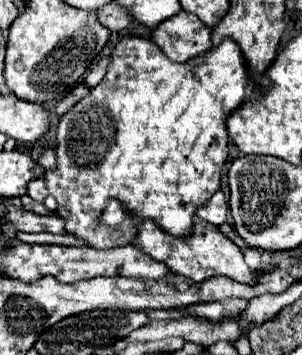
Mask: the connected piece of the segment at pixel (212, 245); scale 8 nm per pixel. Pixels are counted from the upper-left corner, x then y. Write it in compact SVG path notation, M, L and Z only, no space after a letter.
M197 219L193 237L187 237L187 239L169 237L169 233L157 229L157 225L153 225L151 221L145 221L141 223L141 233L137 235L135 247L147 253L149 257L165 263L171 273L183 275L195 283L201 283L217 275L225 275L239 283L249 283L249 285L257 283L257 273L247 267L241 249L229 237L225 237L217 225L211 225L209 221L203 221L203 219Z

